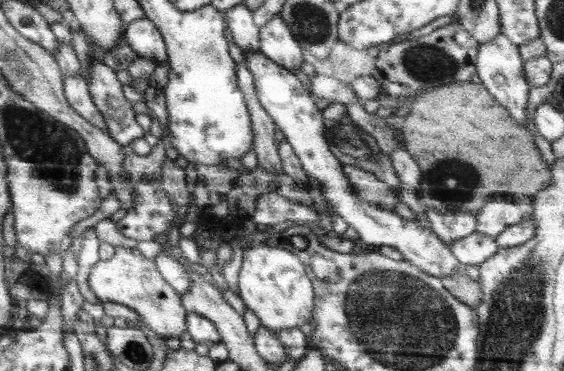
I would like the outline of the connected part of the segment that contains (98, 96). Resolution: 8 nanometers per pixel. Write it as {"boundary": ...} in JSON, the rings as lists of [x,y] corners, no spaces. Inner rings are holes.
{"boundary":[[[91,58],[88,73],[85,81],[89,93],[103,116],[110,136],[125,148],[135,139],[143,138],[145,131],[135,120],[133,103],[123,95],[116,72],[105,63]]]}

